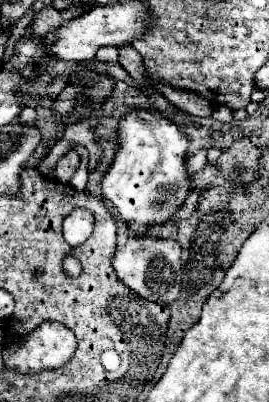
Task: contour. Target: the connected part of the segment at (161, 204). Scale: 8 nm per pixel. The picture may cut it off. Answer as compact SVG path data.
M128 112L120 122L120 150L116 154L114 164L108 168L108 172L102 176L102 190L106 200L112 202L112 208L128 222L130 230L134 230L136 234L144 234L148 230L148 226L152 222L160 224L164 220L168 220L168 216L172 216L180 204L184 202L184 198L188 196L188 188L190 188L190 176L186 172L186 150L188 150L188 138L184 134L180 134L180 130L164 120L162 116L150 114L150 112Z

